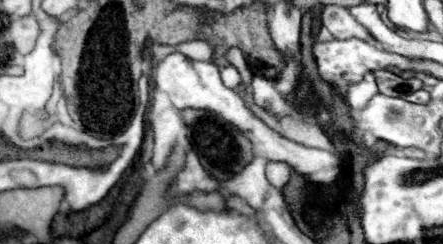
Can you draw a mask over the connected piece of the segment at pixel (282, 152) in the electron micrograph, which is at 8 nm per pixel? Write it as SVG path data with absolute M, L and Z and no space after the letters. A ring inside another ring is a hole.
M169 54L165 60L157 62L155 70L153 70L153 78L155 78L155 86L159 90L163 90L169 100L173 102L175 108L185 110L185 108L201 108L201 110L209 110L215 116L223 118L225 122L237 126L253 144L253 150L257 156L265 158L265 160L273 160L273 162L287 162L291 168L295 168L299 174L303 174L309 182L313 184L323 184L329 186L333 184L339 176L341 176L341 168L343 168L343 160L329 152L329 150L317 150L317 148L307 148L301 146L293 140L287 140L285 136L277 134L275 130L271 130L265 122L261 122L247 106L245 100L231 88L227 88L221 78L219 78L219 68L213 62L199 62L199 60L191 60L183 54Z

